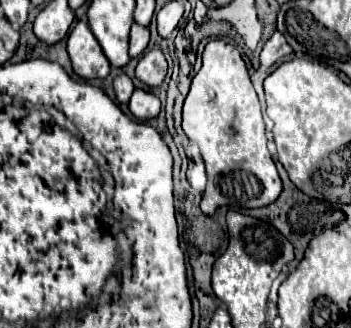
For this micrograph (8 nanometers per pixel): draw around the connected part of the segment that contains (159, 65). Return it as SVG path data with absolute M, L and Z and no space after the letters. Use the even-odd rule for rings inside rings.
M152 48L152 50L146 50L136 66L136 76L146 82L148 86L160 86L166 78L166 70L168 70L168 64L166 64L166 58L162 54L160 48Z

